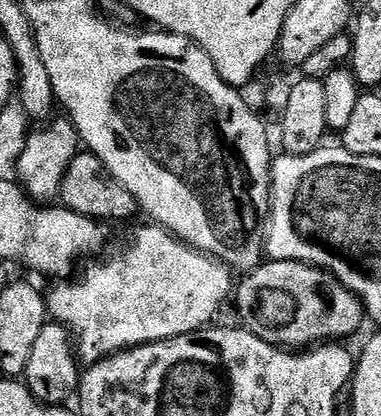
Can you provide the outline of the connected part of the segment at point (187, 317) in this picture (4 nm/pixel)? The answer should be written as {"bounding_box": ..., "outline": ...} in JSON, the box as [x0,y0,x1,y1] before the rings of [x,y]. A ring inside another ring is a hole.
{"bounding_box":[46,227,228,365],"outline":[[[150,227],[137,229],[120,248],[112,247],[98,262],[88,263],[87,269],[84,267],[78,275],[66,282],[56,283],[59,285],[52,292],[46,293],[50,319],[67,327],[75,342],[78,359],[84,365],[96,364],[107,356],[125,352],[128,348],[200,331],[214,321],[211,319],[218,314],[219,307],[226,300],[228,303],[227,265],[203,252],[196,252],[165,228]]]}

